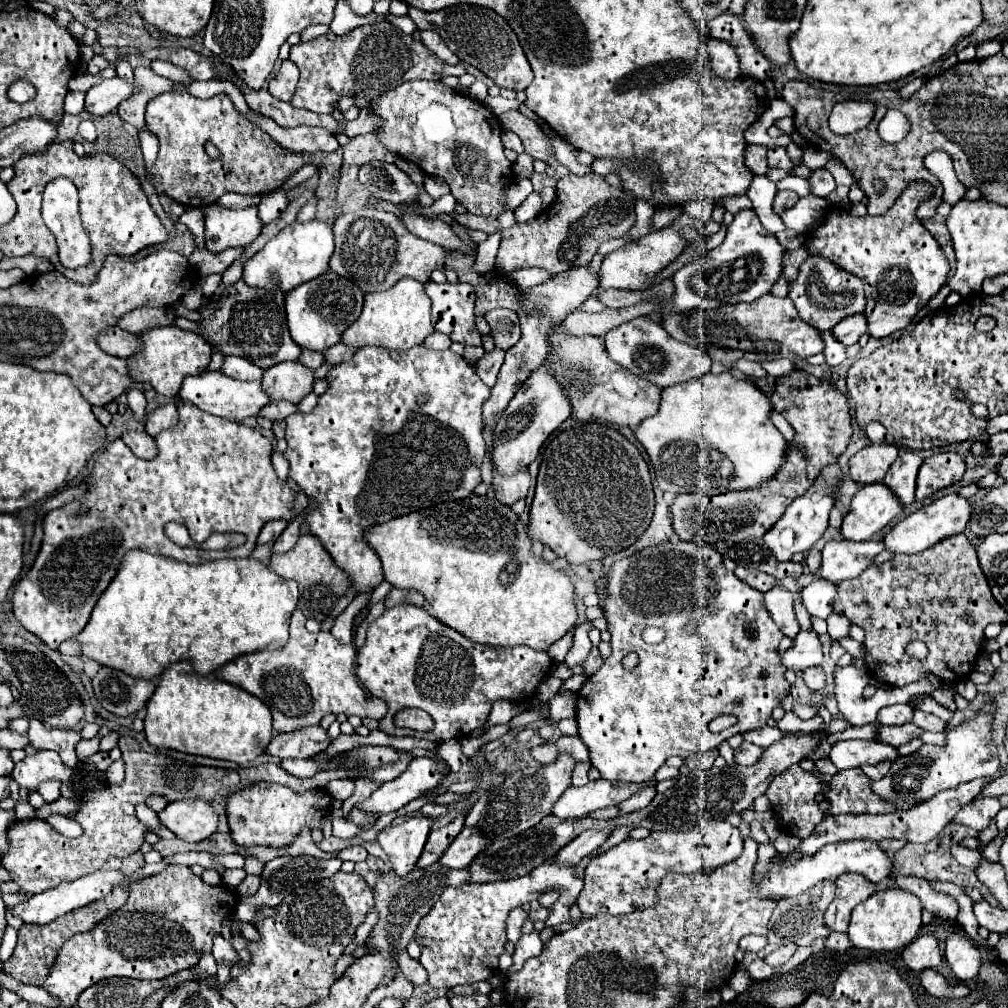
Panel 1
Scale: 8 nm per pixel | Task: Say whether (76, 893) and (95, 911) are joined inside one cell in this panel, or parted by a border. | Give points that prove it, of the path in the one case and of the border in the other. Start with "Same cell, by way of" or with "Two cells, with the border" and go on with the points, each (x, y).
Two cells, with the border (60, 916), (65, 916), (67, 913), (73, 912), (78, 908), (83, 908), (86, 904), (90, 904), (90, 902), (101, 900), (112, 889)

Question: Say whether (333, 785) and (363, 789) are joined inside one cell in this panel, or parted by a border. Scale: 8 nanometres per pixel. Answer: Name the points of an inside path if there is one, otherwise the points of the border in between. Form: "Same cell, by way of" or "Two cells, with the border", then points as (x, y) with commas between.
Two cells, with the border (343, 801), (345, 799), (350, 798), (350, 796), (352, 796), (352, 794), (354, 793), (355, 786), (353, 779)

